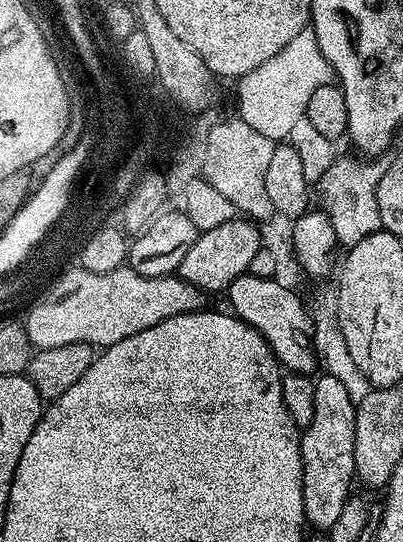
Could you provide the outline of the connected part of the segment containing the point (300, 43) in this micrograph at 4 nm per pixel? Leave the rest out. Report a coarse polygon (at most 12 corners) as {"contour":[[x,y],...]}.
{"contour":[[314,29],[238,79],[238,117],[288,139],[334,80]]}

